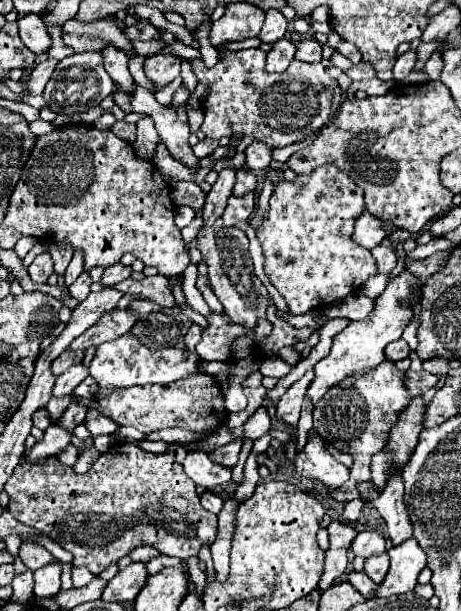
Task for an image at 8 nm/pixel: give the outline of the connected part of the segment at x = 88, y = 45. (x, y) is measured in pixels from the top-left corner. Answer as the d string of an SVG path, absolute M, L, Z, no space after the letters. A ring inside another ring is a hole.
M69 19L63 25L63 41L65 45L73 47L75 51L101 51L107 43L117 45L127 55L133 55L133 47L123 31L115 25L113 19L105 21L77 21Z

